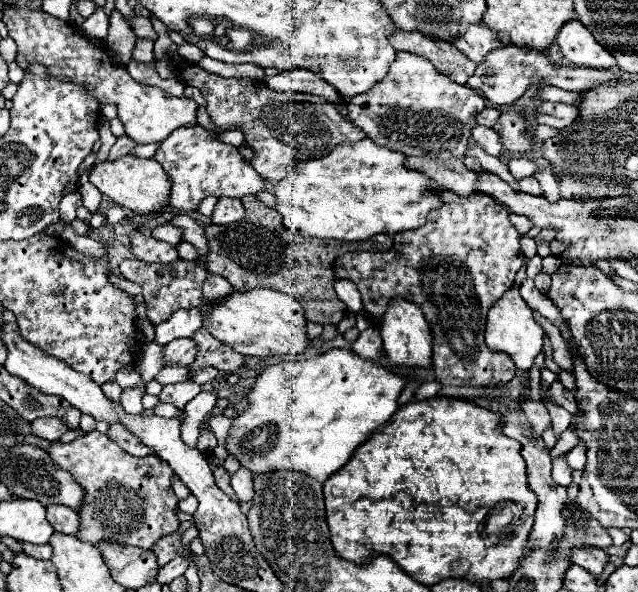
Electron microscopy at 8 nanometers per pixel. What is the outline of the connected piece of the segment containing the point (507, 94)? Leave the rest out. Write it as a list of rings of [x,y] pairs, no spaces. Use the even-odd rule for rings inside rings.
[[[510,43],[506,47],[500,47],[488,53],[488,57],[476,67],[474,75],[468,79],[468,87],[472,87],[474,91],[482,91],[482,95],[498,107],[498,105],[514,103],[518,97],[522,97],[528,85],[538,85],[542,81],[548,85],[566,89],[566,91],[584,91],[602,81],[614,83],[618,81],[618,77],[610,71],[584,69],[584,67],[562,67],[562,65],[552,63],[548,53],[536,53],[536,49],[520,49]]]

